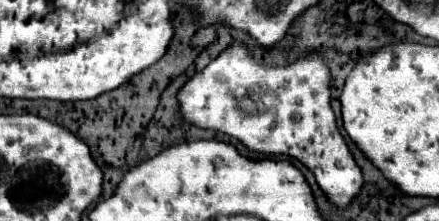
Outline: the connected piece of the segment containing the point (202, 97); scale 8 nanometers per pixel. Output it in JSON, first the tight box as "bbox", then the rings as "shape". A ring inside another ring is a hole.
{"bbox":[178,43,362,205],"shape":[[[234,43],[228,51],[216,57],[202,73],[194,75],[180,89],[178,101],[184,119],[198,127],[232,135],[238,141],[242,141],[248,149],[258,153],[296,157],[316,175],[318,185],[324,189],[328,199],[334,201],[334,205],[348,205],[358,195],[358,189],[362,187],[362,173],[354,163],[344,137],[338,133],[336,119],[330,107],[328,85],[330,85],[330,71],[316,53],[288,67],[262,67],[248,57],[244,45]]]}

